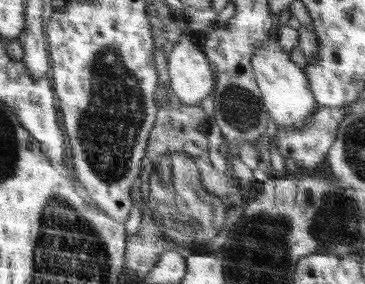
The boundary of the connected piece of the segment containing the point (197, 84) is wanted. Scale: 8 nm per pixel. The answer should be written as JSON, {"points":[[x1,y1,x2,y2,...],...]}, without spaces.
{"points":[[184,35,168,59,169,87,178,100,190,107,214,93,215,72,205,53]]}

